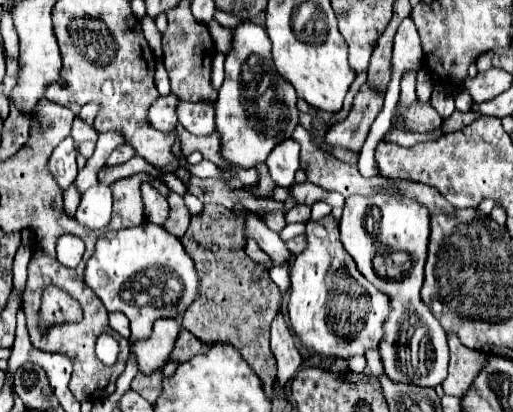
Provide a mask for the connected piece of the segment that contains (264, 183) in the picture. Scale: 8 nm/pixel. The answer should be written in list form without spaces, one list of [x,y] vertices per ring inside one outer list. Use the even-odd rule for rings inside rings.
[[[258,164],[258,174],[260,174],[260,180],[258,180],[258,184],[256,186],[252,186],[252,188],[246,188],[248,192],[252,192],[252,194],[262,194],[262,196],[268,196],[268,194],[272,194],[272,190],[276,188],[276,184],[272,182],[272,178],[270,178],[270,174],[268,174],[268,168],[266,168],[266,164]]]

